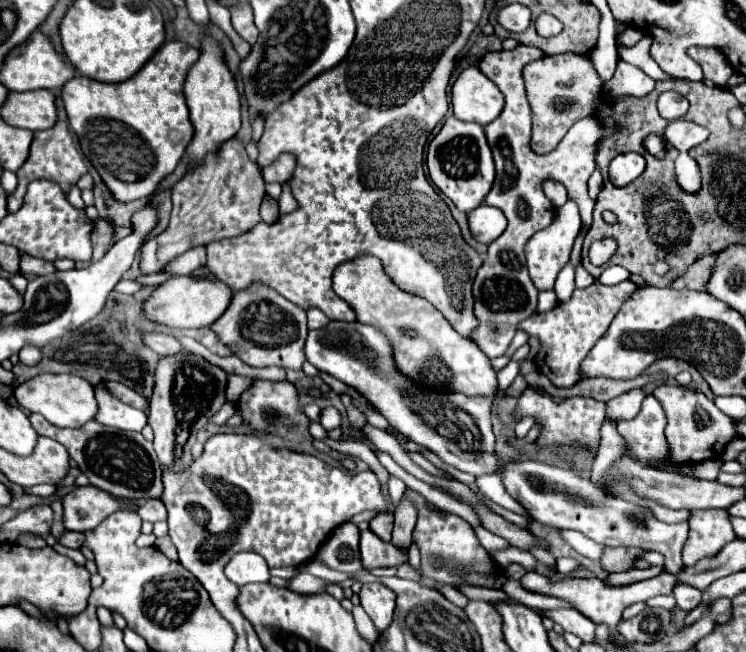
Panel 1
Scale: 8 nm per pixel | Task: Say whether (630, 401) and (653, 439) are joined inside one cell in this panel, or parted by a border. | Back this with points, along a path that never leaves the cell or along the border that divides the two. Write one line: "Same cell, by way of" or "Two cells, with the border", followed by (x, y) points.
Two cells, with the border (616, 423), (635, 418), (641, 411), (646, 395)

